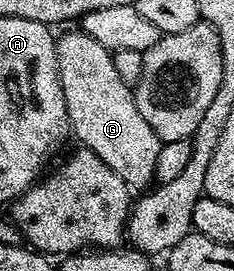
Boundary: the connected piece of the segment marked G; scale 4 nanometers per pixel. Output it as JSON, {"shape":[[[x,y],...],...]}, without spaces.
{"shape":[[[80,30],[65,32],[56,37],[57,42],[57,65],[59,66],[59,82],[63,86],[63,98],[67,102],[67,114],[69,115],[69,127],[72,135],[81,139],[80,143],[99,157],[130,189],[145,190],[154,183],[157,171],[157,159],[163,141],[147,126],[147,118],[139,114],[135,106],[133,88],[119,78],[119,70],[115,70],[113,53],[109,49],[99,46],[95,38]]]}

